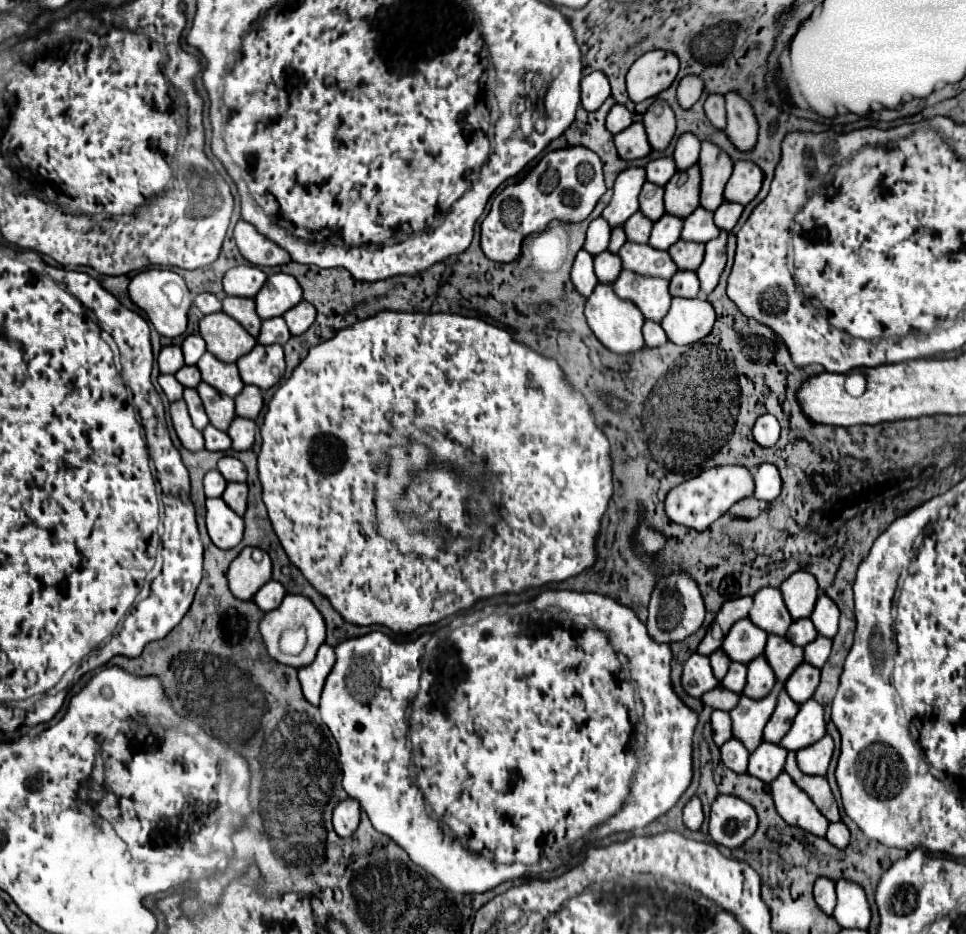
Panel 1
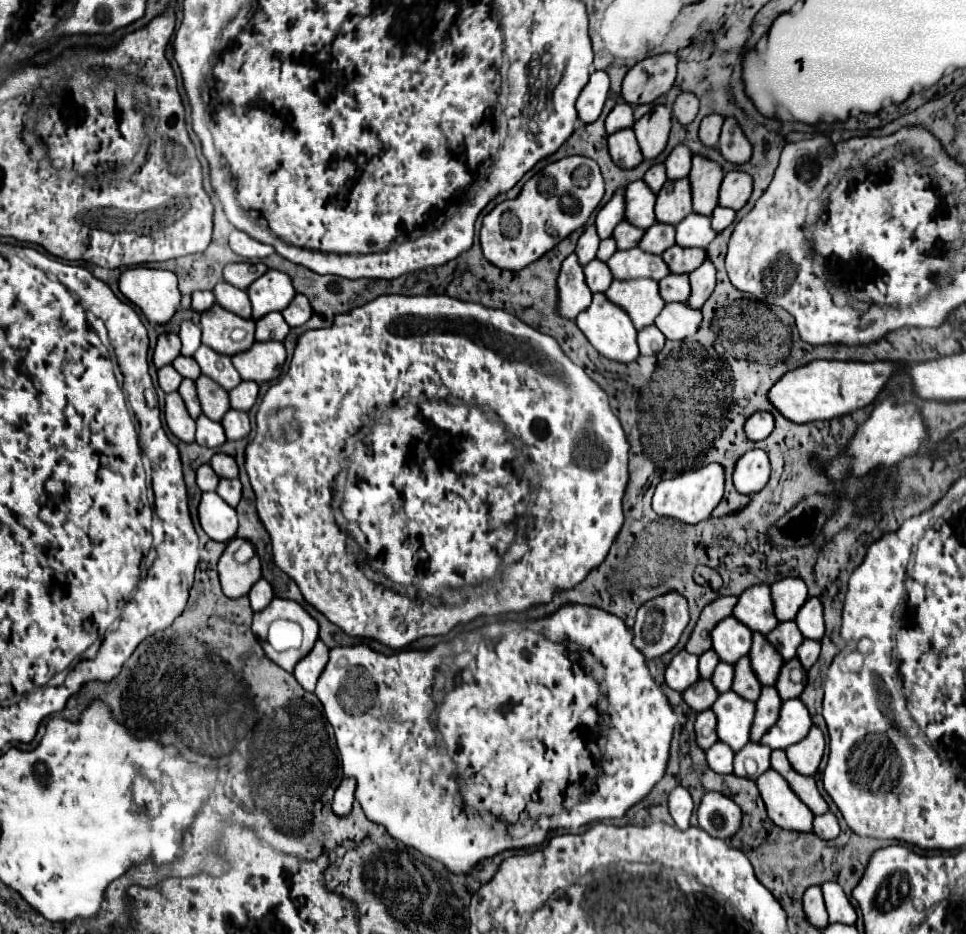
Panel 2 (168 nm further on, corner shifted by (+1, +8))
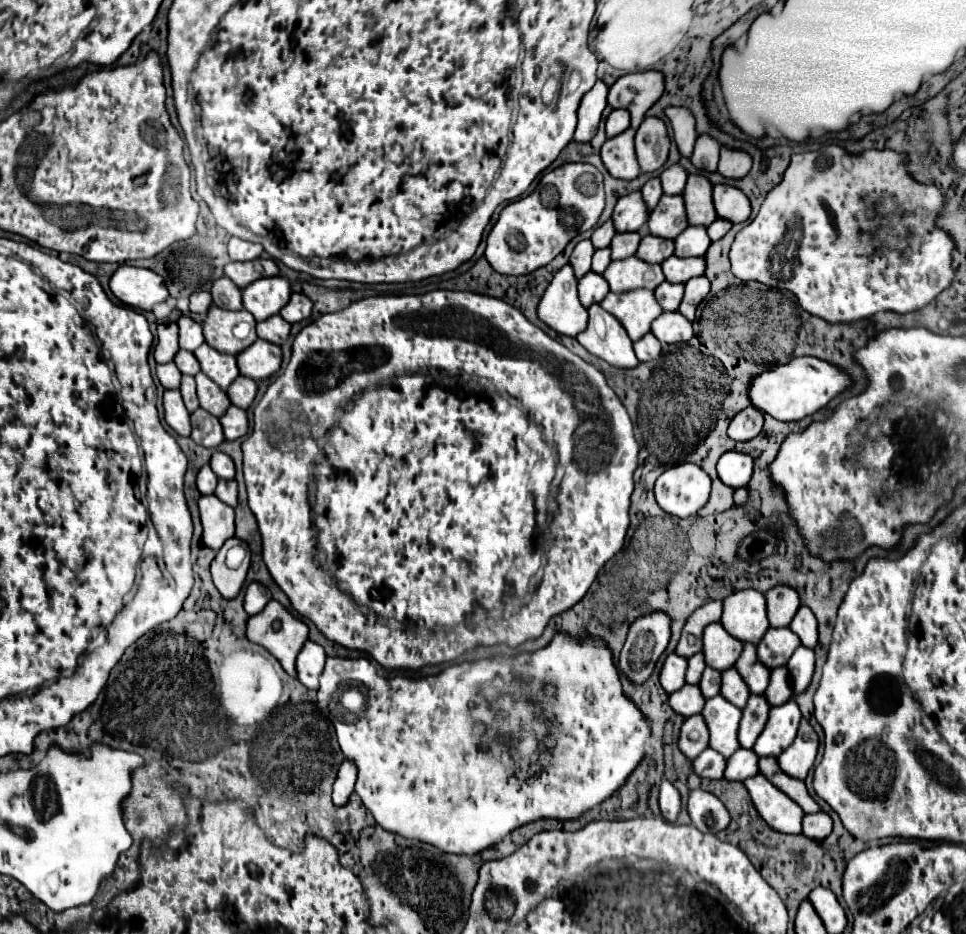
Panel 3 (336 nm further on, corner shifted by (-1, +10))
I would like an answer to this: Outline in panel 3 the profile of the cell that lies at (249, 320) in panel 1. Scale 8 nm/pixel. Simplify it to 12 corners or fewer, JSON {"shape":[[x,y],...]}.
{"shape":[[215,280],[213,304],[227,310],[241,310],[241,290],[227,280]]}

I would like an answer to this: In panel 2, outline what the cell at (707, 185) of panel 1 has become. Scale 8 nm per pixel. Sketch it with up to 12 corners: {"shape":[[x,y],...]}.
{"shape":[[695,154],[693,210],[711,216],[723,168]]}

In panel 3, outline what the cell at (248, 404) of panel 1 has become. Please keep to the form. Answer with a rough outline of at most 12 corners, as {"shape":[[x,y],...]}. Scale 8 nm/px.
{"shape":[[239,376],[227,390],[229,400],[249,408],[257,394],[257,384]]}

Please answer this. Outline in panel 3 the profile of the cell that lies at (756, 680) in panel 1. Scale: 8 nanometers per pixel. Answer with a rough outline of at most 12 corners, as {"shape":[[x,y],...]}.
{"shape":[[735,668],[721,674],[719,694],[745,708],[749,690]]}

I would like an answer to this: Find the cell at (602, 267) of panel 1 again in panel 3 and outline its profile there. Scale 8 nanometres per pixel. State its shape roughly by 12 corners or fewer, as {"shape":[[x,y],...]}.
{"shape":[[587,272],[579,280],[585,308],[599,304],[609,292],[603,276]]}

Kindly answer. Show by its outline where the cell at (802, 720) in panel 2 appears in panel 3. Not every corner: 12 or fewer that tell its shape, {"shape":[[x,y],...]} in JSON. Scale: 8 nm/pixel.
{"shape":[[795,700],[769,710],[753,746],[777,758],[795,740],[801,712]]}

